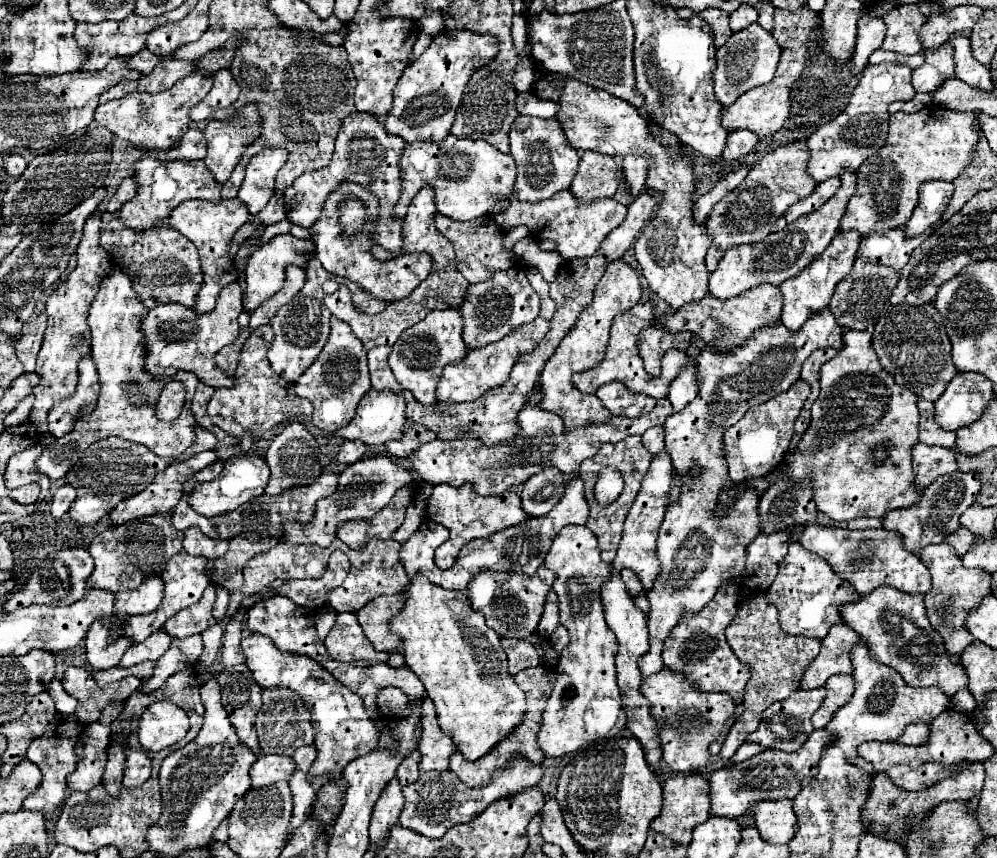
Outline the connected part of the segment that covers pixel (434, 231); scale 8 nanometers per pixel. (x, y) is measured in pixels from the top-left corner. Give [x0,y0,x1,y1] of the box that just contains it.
[348,186,468,350]

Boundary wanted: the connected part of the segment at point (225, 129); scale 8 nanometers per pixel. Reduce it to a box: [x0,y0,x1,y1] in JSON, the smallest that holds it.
[204,104,260,182]

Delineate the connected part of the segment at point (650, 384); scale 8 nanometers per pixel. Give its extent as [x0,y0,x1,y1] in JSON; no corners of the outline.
[574,300,670,400]

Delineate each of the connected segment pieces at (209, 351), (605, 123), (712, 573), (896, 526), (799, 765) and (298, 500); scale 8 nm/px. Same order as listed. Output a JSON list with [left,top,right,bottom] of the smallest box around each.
[[140,282,242,386],[532,66,712,310],[638,308,844,678],[884,472,980,554],[710,730,832,818],[172,474,338,542]]

